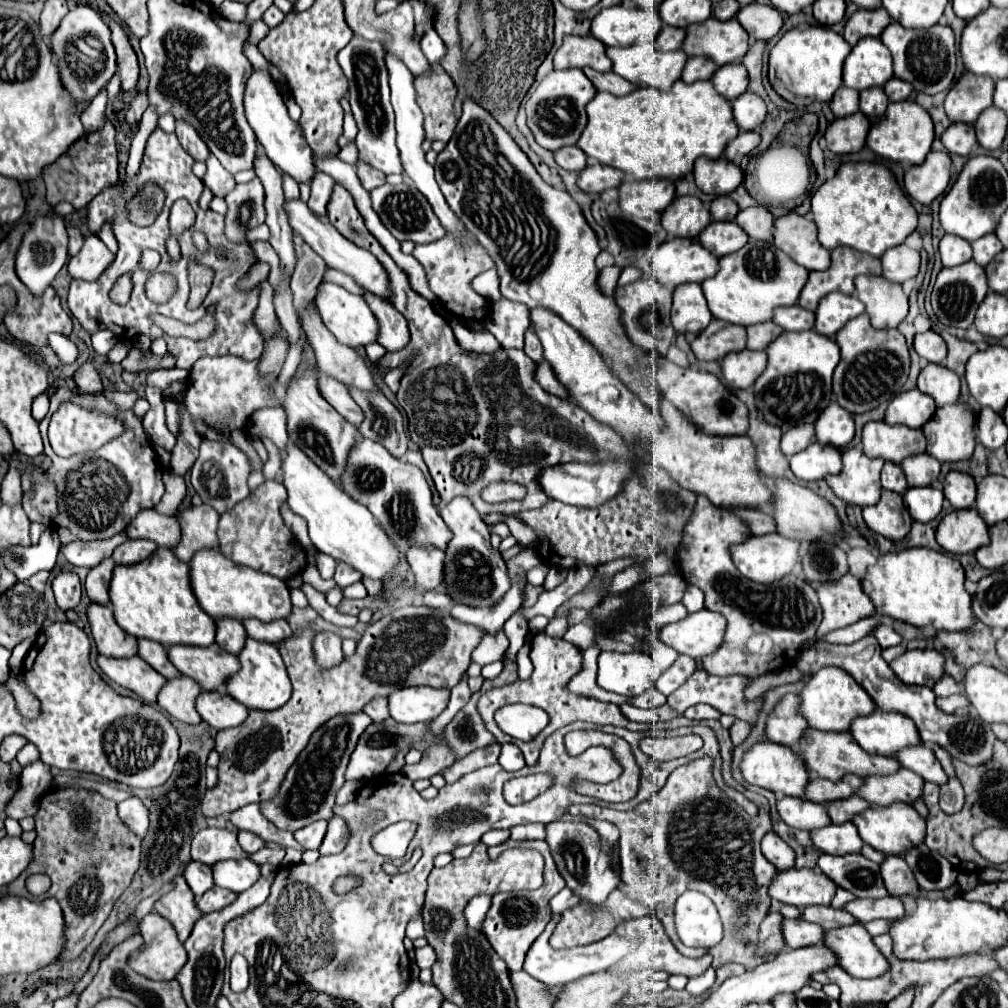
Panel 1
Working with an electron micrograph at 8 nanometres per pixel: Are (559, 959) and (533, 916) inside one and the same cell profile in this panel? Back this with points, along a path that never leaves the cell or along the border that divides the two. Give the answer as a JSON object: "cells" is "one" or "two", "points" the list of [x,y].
{"cells":"two","points":[[523,969],[525,957],[530,946],[536,941],[536,938],[540,937],[546,924],[554,916]]}

